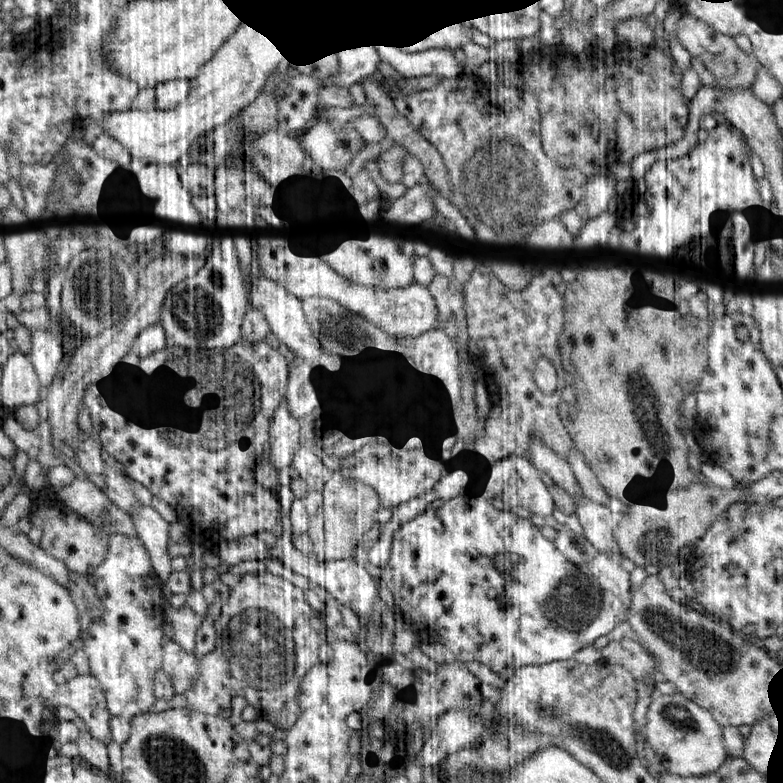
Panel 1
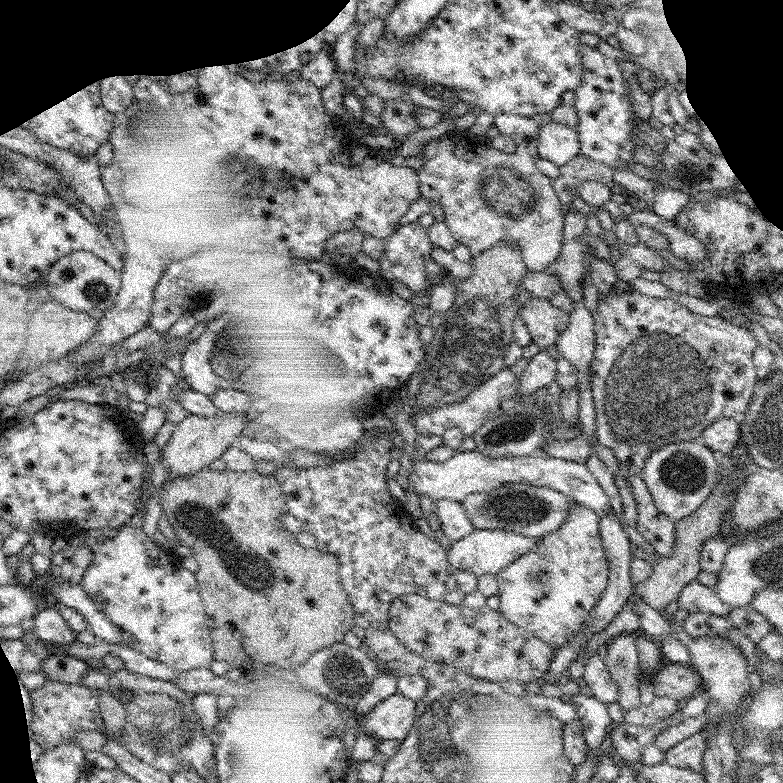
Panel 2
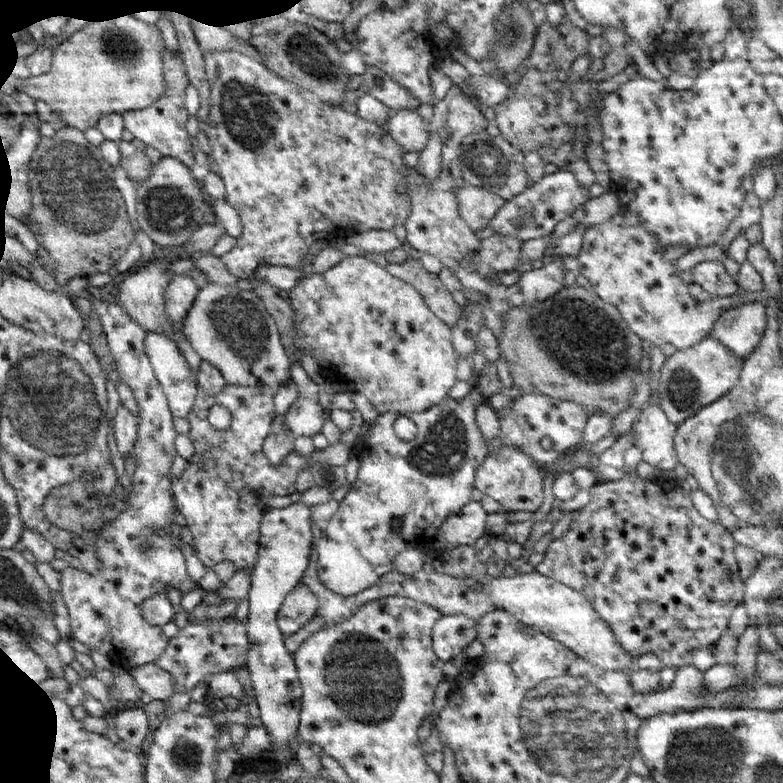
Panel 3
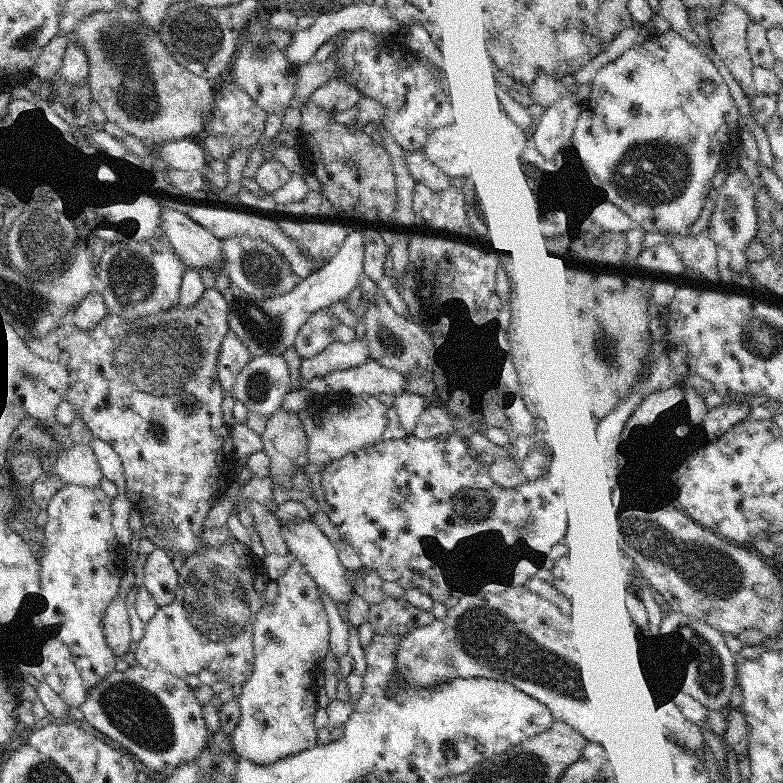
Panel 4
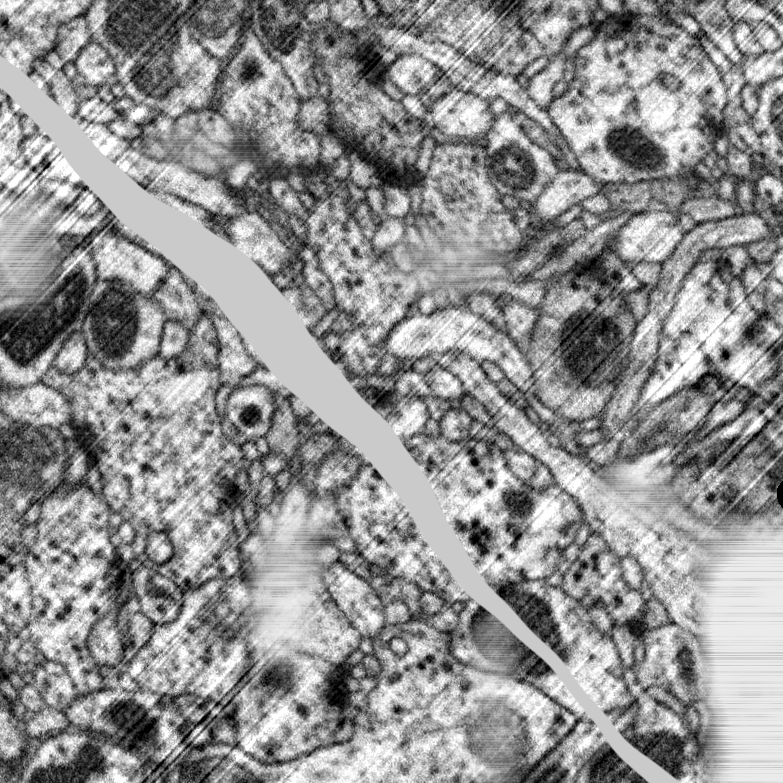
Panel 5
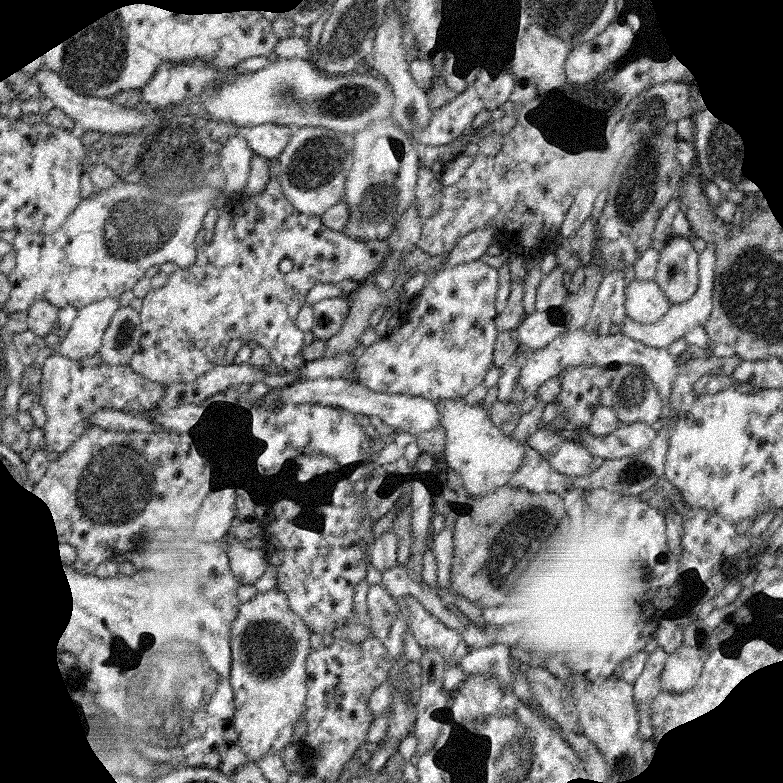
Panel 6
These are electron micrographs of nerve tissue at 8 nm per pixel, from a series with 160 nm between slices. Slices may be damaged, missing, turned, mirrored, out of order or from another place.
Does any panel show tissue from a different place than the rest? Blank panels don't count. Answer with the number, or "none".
none

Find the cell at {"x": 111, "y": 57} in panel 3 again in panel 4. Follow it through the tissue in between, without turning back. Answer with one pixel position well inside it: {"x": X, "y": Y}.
{"x": 134, "y": 81}

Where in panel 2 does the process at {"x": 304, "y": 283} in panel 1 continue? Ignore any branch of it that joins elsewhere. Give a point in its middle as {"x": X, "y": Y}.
{"x": 482, "y": 551}

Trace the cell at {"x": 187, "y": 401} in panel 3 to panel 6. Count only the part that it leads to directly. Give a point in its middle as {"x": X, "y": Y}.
{"x": 314, "y": 166}

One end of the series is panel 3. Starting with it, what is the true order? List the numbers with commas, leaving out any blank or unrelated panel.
3, 6, 5, 4, 1, 2

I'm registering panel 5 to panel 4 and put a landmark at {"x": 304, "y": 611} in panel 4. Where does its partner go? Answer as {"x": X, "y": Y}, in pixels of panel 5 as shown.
{"x": 318, "y": 618}

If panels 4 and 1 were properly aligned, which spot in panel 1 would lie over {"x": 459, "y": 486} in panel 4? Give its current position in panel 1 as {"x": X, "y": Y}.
{"x": 513, "y": 554}

